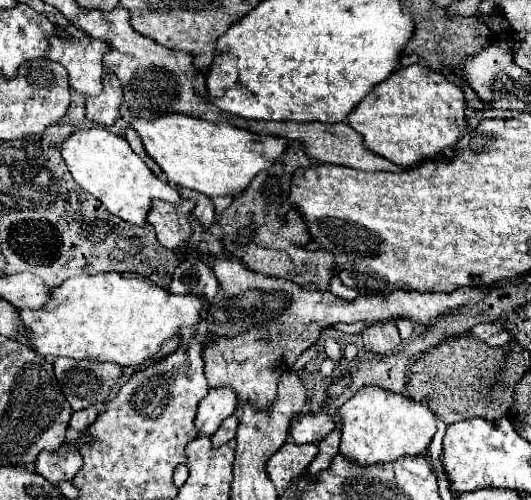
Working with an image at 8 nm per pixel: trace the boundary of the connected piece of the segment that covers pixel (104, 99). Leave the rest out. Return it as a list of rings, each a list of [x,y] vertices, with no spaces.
[[[104,73],[102,93],[96,97],[88,97],[86,101],[86,117],[102,127],[114,125],[122,101],[122,87],[114,73]]]

